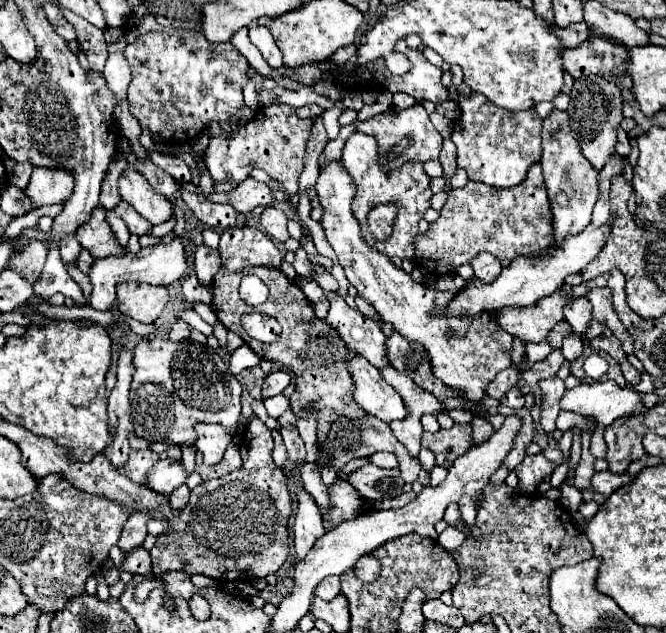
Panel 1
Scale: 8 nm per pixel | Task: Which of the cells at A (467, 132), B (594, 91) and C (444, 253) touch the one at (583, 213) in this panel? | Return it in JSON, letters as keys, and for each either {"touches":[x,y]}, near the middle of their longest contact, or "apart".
{"A":{"touches":[540,141]},"B":{"touches":[579,143]},"C":{"touches":[549,204]}}

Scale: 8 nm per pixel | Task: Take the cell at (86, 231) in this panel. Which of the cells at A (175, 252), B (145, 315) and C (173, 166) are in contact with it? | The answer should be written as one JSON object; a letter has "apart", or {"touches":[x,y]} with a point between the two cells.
{"A":{"touches":[110,255]},"B":"apart","C":"apart"}

